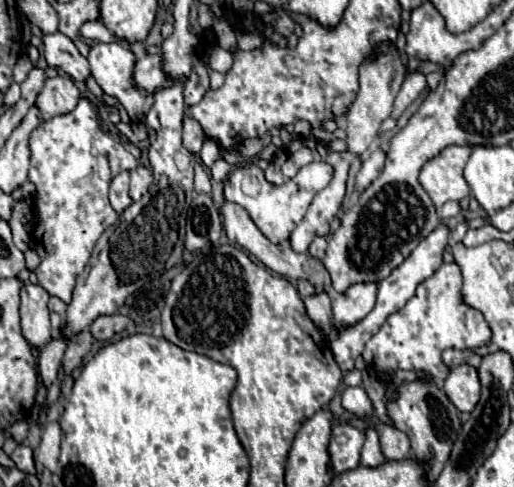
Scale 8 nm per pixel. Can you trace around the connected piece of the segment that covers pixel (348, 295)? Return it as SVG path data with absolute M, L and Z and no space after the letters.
M353 283L341 295L333 297L333 321L337 325L351 325L363 319L375 305L375 283Z

